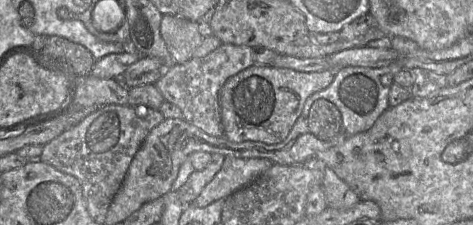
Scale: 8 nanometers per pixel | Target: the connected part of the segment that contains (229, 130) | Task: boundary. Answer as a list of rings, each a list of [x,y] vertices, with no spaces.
[[[254,64],[226,80],[220,90],[224,136],[232,142],[257,141],[278,144],[286,139],[300,117],[306,100],[327,88],[335,71],[299,72]]]

